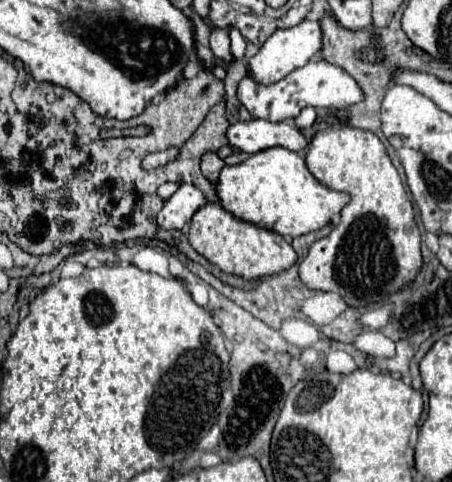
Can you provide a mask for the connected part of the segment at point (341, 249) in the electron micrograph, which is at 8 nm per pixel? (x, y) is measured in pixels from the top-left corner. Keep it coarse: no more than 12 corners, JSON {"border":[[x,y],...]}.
{"border":[[322,129],[306,165],[352,195],[300,263],[308,289],[378,303],[420,271],[384,143]]}

